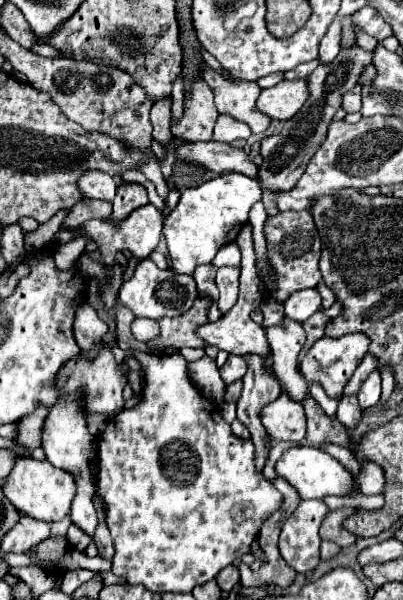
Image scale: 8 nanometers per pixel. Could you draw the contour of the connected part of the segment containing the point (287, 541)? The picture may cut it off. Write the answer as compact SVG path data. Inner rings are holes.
M302 501L284 521L278 549L294 571L308 573L316 569L320 561L318 529L328 513L324 501Z

